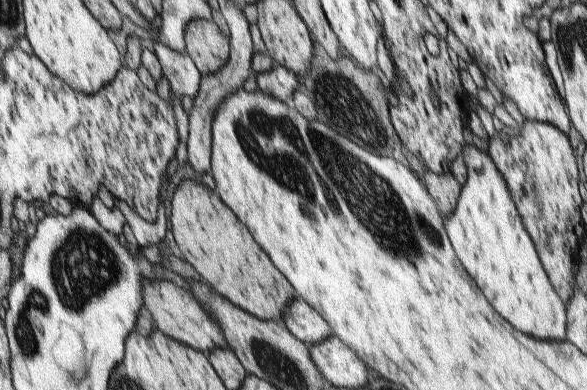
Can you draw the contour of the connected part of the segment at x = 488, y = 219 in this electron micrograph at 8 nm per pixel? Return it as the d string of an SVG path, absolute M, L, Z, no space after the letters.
M465 143L462 157L467 167L467 178L455 210L445 218L446 235L454 253L471 271L470 277L479 281L479 289L487 293L487 301L515 325L515 329L543 339L566 340L566 303L557 296L535 253L533 241L521 222L515 203L509 195L498 167L475 145Z

